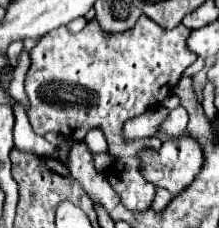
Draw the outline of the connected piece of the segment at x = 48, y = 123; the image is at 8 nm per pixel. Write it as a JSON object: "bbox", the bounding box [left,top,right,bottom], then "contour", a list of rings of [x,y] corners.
{"bbox":[26,16,198,212],"contour":[[[140,16],[136,26],[120,32],[102,32],[98,20],[90,20],[84,30],[70,34],[66,26],[56,28],[42,36],[42,40],[30,50],[30,68],[26,74],[26,96],[30,102],[28,118],[36,134],[56,132],[68,140],[84,140],[84,136],[98,128],[104,132],[108,152],[114,158],[114,174],[120,172],[120,182],[110,182],[114,192],[126,208],[132,212],[144,212],[152,208],[156,188],[148,184],[136,166],[136,150],[160,148],[162,140],[124,138],[124,122],[144,114],[150,106],[158,106],[170,90],[180,82],[182,72],[198,58],[186,48],[186,36],[192,30],[178,24],[172,30],[164,30],[150,18]]]}

